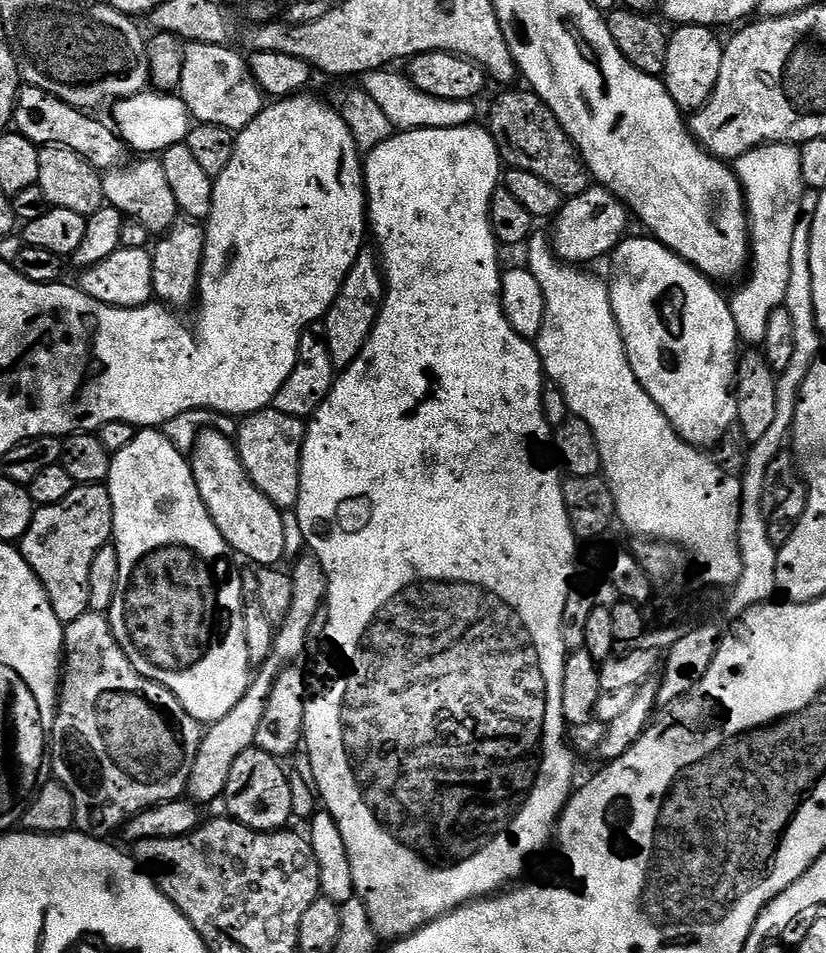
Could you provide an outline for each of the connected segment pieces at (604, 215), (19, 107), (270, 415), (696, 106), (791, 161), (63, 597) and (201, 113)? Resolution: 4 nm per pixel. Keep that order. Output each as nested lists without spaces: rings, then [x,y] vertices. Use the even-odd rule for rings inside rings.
[[[589,186],[582,194],[567,197],[564,207],[555,216],[551,225],[552,232],[550,231],[550,243],[557,260],[573,266],[588,266],[591,260],[596,260],[599,256],[607,257],[625,239],[627,232],[624,231],[628,228],[628,220],[630,221],[630,213],[624,203],[603,186]]]
[[[21,87],[20,95],[16,98],[16,111],[14,113],[15,131],[21,132],[27,140],[32,140],[37,146],[60,144],[77,152],[86,162],[90,162],[97,170],[111,170],[119,168],[125,163],[126,145],[120,139],[120,133],[115,127],[95,120],[95,115],[87,111],[70,106],[48,92],[37,88]]]
[[[269,406],[261,412],[243,417],[234,437],[240,461],[250,482],[254,482],[254,486],[281,510],[295,509],[300,497],[300,463],[305,431],[305,421],[282,414],[277,408]]]
[[[686,24],[675,29],[668,38],[666,70],[662,77],[670,98],[676,107],[691,114],[704,107],[711,98],[722,70],[724,44],[715,36],[711,27],[703,24]]]
[[[761,144],[742,154],[734,162],[734,171],[744,188],[744,201],[748,204],[748,235],[750,237],[750,267],[747,269],[748,281],[730,296],[732,317],[737,337],[741,341],[766,338],[766,322],[770,314],[778,310],[786,298],[786,286],[790,286],[790,246],[794,243],[794,226],[800,221],[800,207],[805,194],[802,178],[802,158],[795,144]]]
[[[104,484],[78,486],[61,504],[37,507],[32,513],[29,528],[18,541],[20,553],[26,558],[30,570],[42,582],[50,598],[50,606],[60,623],[68,625],[74,618],[82,618],[90,610],[90,566],[94,566],[94,554],[112,540],[112,499]]]
[[[184,44],[184,69],[178,95],[188,107],[188,113],[192,115],[196,124],[222,126],[236,134],[250,122],[254,122],[257,114],[265,108],[266,97],[248,68],[247,59],[243,55],[240,57],[239,54],[241,55],[235,47],[222,44]]]

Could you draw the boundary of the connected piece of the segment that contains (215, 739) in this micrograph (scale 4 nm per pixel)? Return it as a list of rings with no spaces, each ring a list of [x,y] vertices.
[[[301,554],[295,557],[293,568],[290,568],[292,586],[294,588],[294,599],[290,601],[290,611],[286,618],[278,625],[274,646],[270,658],[249,679],[246,694],[238,698],[238,706],[226,714],[218,722],[207,725],[206,731],[200,737],[198,746],[198,758],[194,758],[194,770],[190,770],[188,779],[187,799],[197,806],[212,804],[223,797],[226,790],[226,781],[230,779],[230,770],[238,754],[250,750],[256,743],[258,725],[262,723],[266,701],[270,698],[270,690],[274,690],[274,682],[278,674],[286,667],[295,665],[299,657],[303,657],[306,646],[307,631],[313,625],[318,610],[328,599],[328,579],[326,570],[317,556]]]

